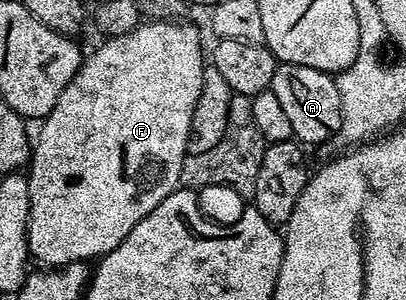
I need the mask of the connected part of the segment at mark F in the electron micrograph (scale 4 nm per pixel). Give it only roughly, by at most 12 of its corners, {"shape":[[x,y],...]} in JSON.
{"shape":[[190,24],[103,39],[41,121],[28,252],[116,250],[179,187]]}

